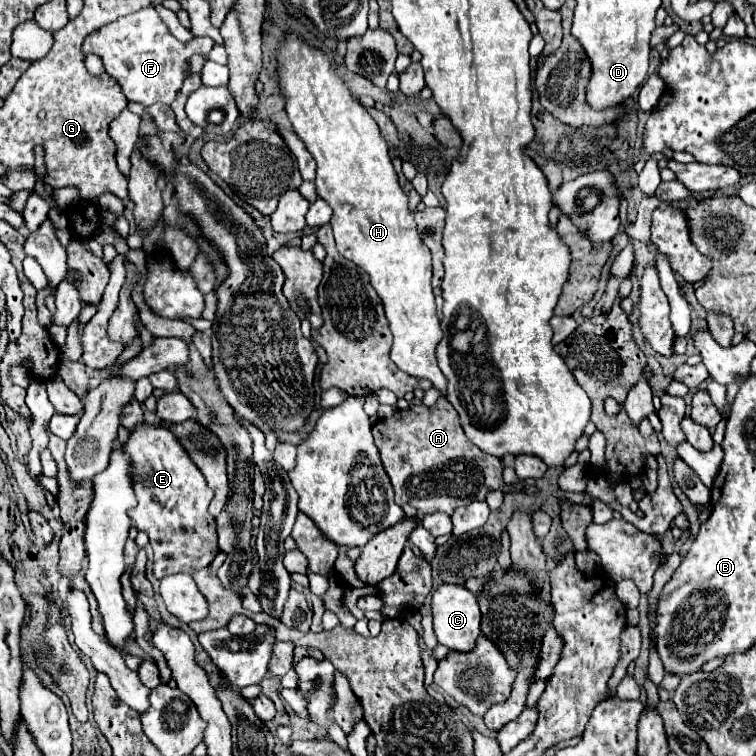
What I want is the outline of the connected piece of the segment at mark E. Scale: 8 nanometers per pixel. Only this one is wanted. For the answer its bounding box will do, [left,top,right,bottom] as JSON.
[124,422,220,578]

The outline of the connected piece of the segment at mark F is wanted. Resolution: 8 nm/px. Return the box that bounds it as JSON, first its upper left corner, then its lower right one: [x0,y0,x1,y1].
[82,8,212,108]

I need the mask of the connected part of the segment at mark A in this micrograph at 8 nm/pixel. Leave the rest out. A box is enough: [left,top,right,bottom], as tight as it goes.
[372,398,504,514]

